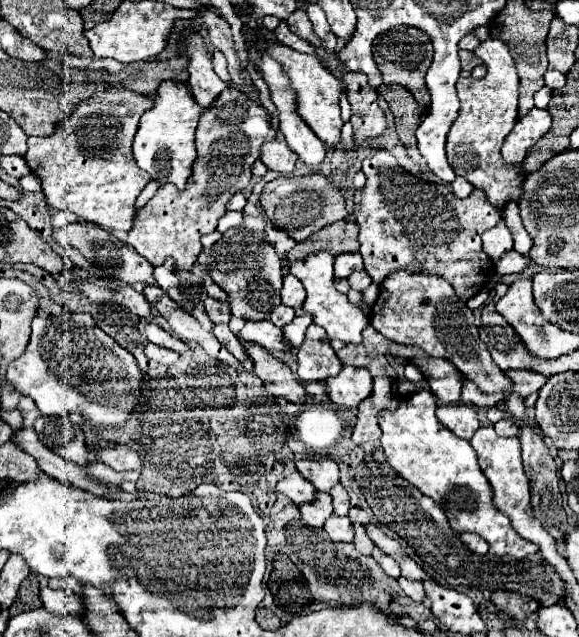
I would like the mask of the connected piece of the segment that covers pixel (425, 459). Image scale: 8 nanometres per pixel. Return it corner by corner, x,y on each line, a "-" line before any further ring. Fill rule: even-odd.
421,390
409,396
405,406
399,406
395,412
383,410
383,414
379,414
379,426
383,430
381,444
387,462
413,486
417,486
421,494
443,506
455,532
479,534
489,542
493,554
511,554
515,558
523,558
531,552
539,552
539,546
521,538
513,530
511,520
495,508
491,498
491,484
477,464
477,452
469,446
467,440
461,440
451,430
447,430
435,418
435,410
437,398
433,392

